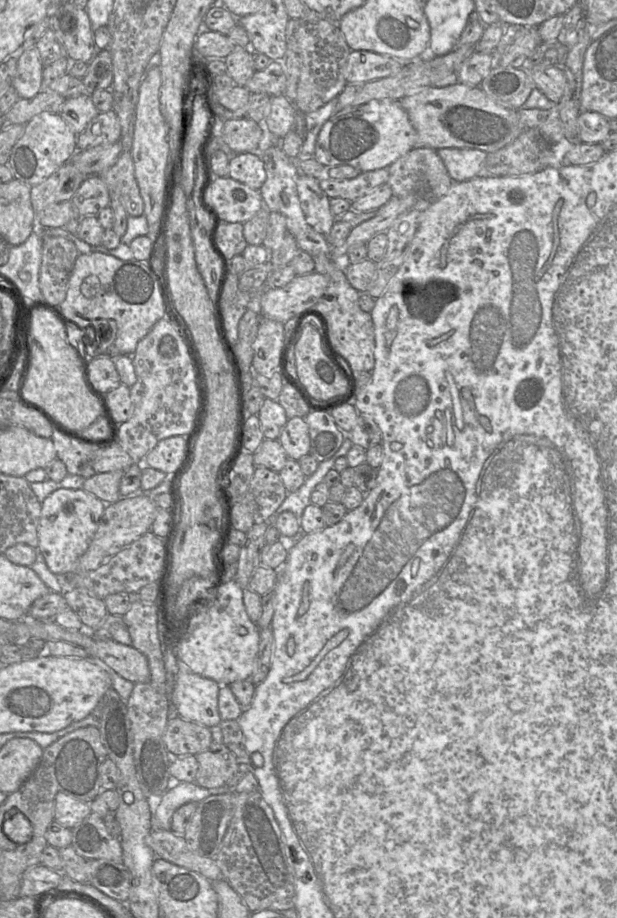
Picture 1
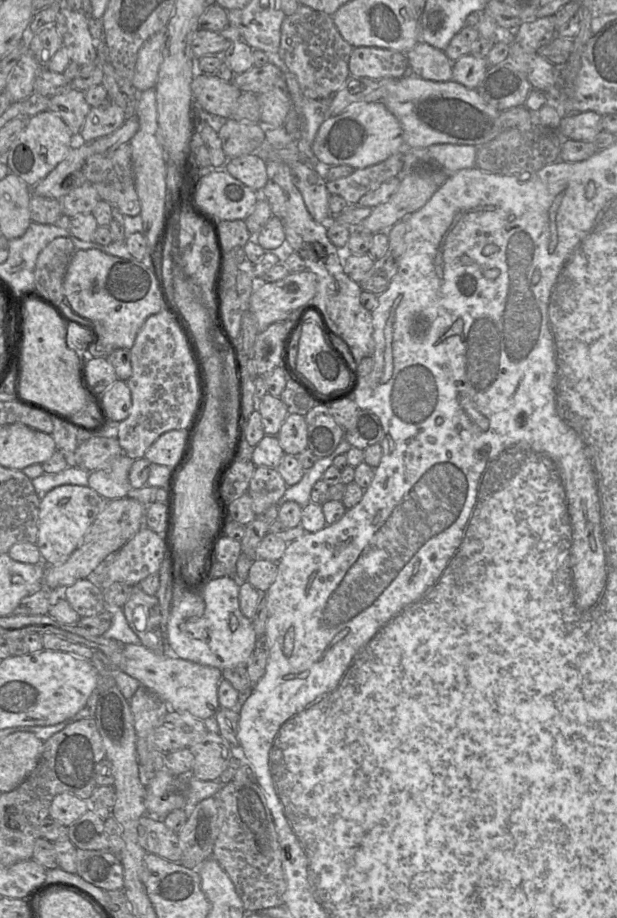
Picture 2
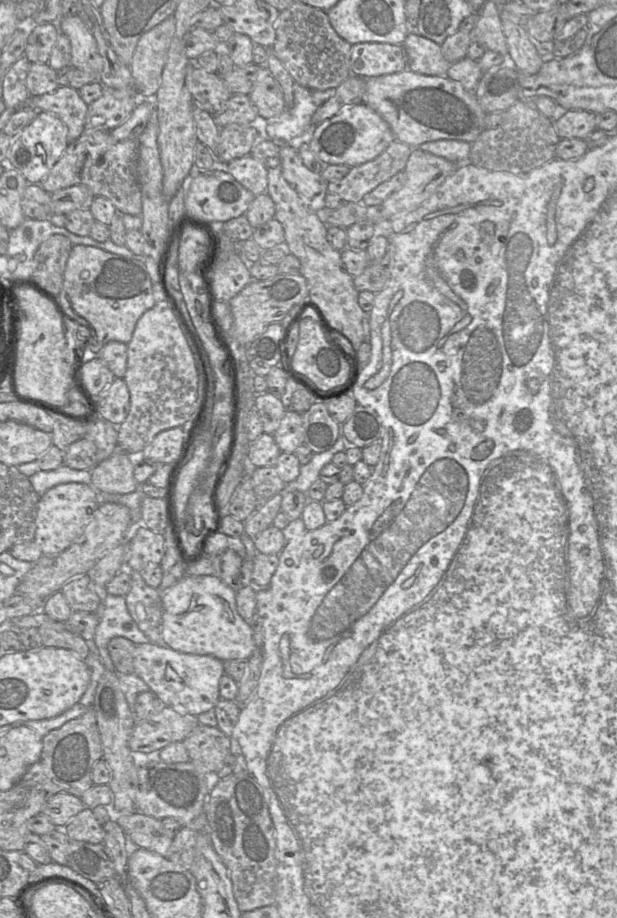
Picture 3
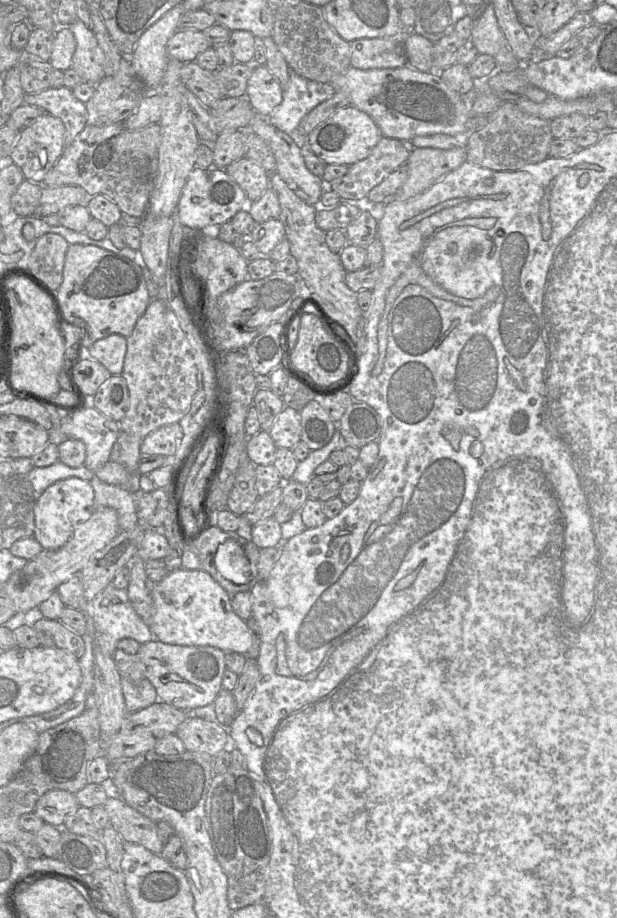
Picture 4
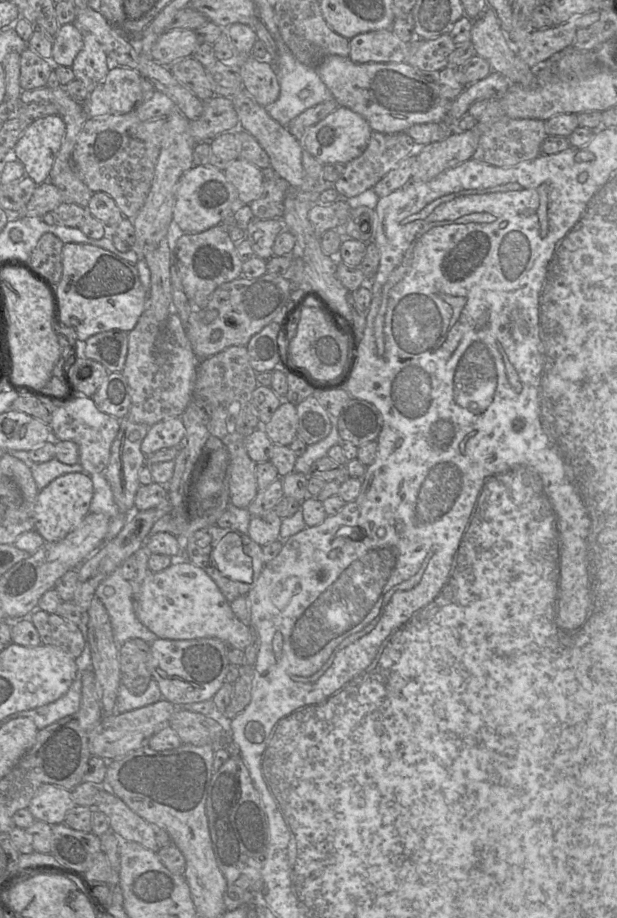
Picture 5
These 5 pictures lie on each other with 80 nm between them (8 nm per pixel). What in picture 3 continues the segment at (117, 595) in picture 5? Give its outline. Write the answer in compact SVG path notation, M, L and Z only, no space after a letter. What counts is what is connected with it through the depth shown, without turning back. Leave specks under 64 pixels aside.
M102 591L100 601L100 605L95 612L99 618L99 624L93 640L105 669L115 671L107 648L112 638L124 637L135 644L148 643L149 639L132 619L126 605L125 596L115 596Z

